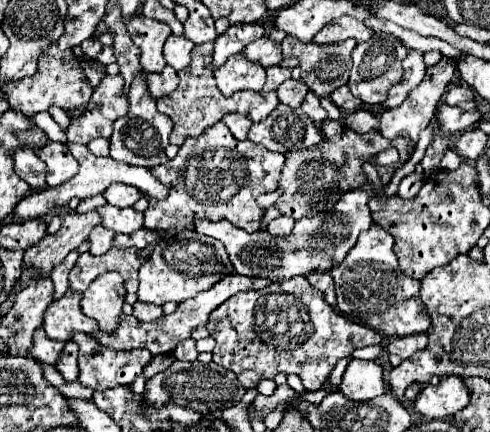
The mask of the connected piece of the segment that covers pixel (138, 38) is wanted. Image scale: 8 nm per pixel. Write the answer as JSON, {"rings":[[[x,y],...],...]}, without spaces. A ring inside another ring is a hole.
{"rings":[[[145,16],[129,18],[125,24],[131,34],[131,40],[141,50],[143,70],[145,72],[161,72],[167,64],[161,50],[163,50],[165,40],[171,34],[171,28],[163,22],[157,22],[157,20],[145,18]]]}

